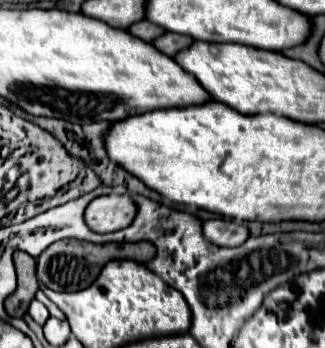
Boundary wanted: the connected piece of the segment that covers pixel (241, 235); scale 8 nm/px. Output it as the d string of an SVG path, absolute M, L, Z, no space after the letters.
M212 218L202 224L202 234L216 246L238 246L248 238L248 228L228 218Z

